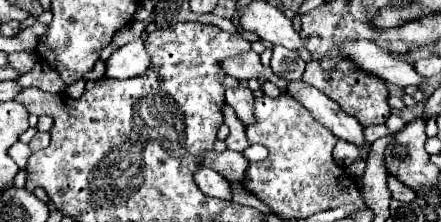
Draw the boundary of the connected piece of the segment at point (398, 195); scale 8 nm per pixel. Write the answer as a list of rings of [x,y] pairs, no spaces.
[[[388,177],[388,189],[390,189],[390,193],[392,193],[392,197],[396,199],[396,201],[404,201],[404,203],[410,203],[410,201],[414,201],[414,197],[416,197],[416,193],[408,187],[408,185],[404,185],[402,181],[398,181],[396,177]]]

